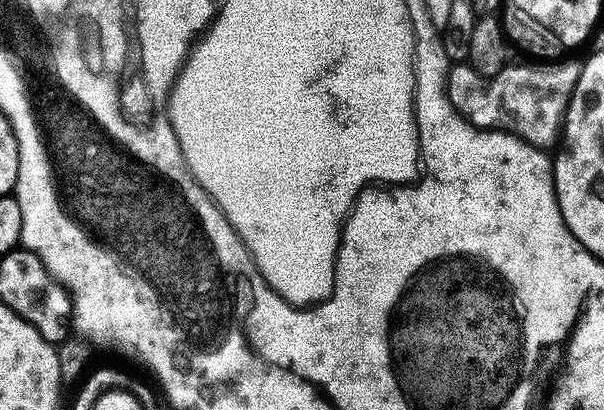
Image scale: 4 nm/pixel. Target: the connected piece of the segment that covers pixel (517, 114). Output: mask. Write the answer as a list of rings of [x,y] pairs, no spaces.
[[[560,58],[550,62],[527,62],[502,68],[496,76],[480,76],[470,63],[459,62],[447,74],[447,97],[453,102],[455,110],[466,116],[471,123],[479,128],[510,132],[513,136],[520,136],[527,144],[534,144],[536,148],[550,149],[550,144],[560,139],[563,121],[567,114],[567,103],[571,101],[573,90],[579,81],[583,69],[577,59]]]

